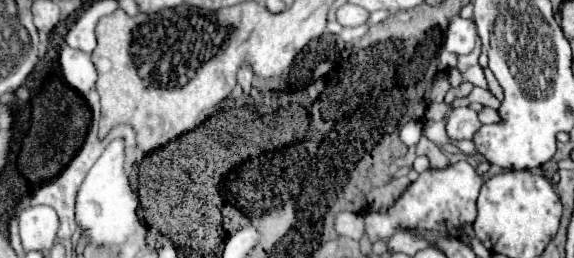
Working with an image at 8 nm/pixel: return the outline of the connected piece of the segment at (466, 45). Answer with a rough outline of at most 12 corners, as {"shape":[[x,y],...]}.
{"shape":[[454,16],[444,48],[470,54],[476,42],[472,20]]}

